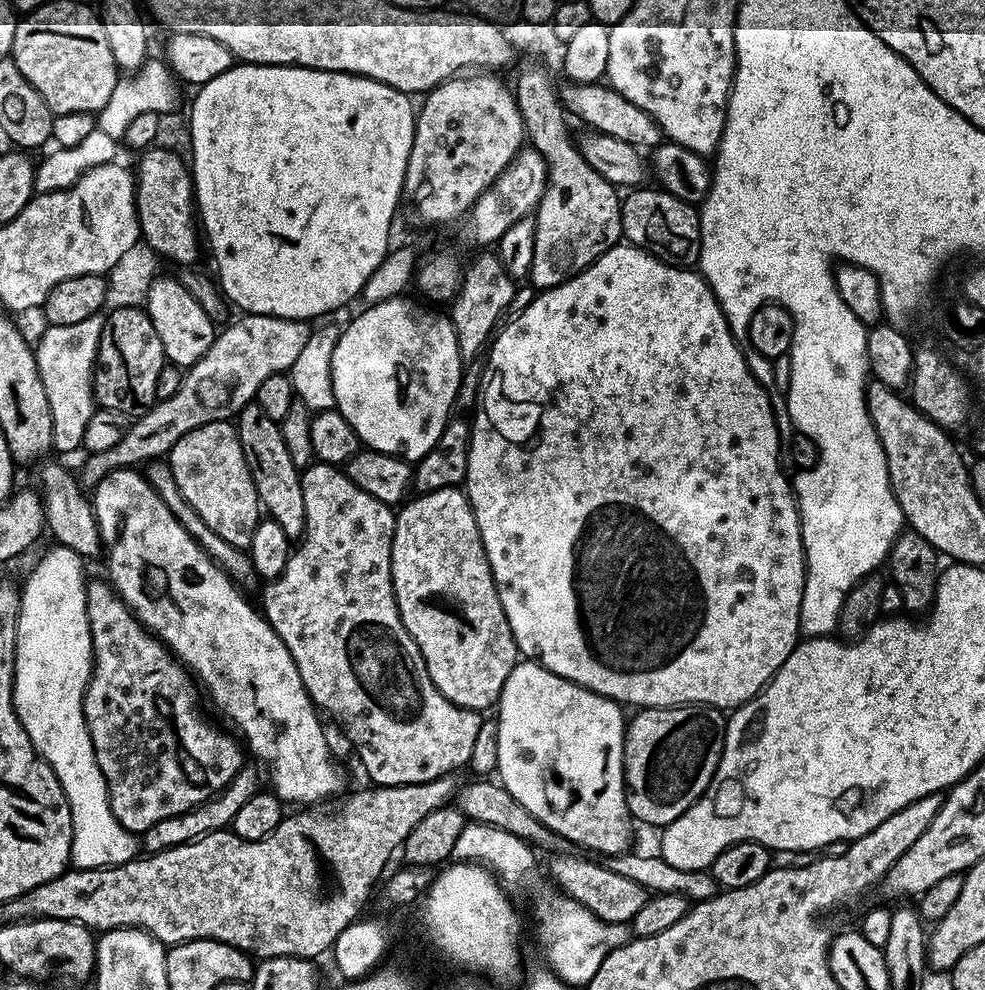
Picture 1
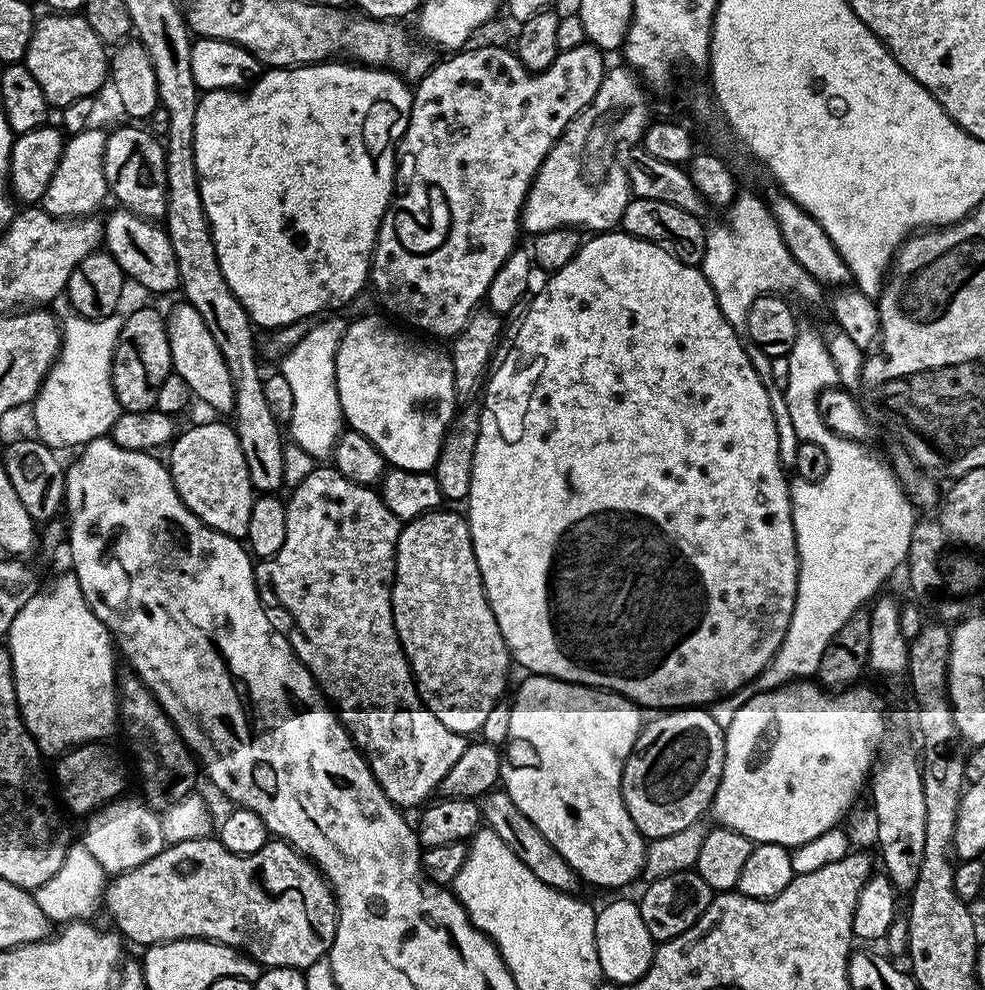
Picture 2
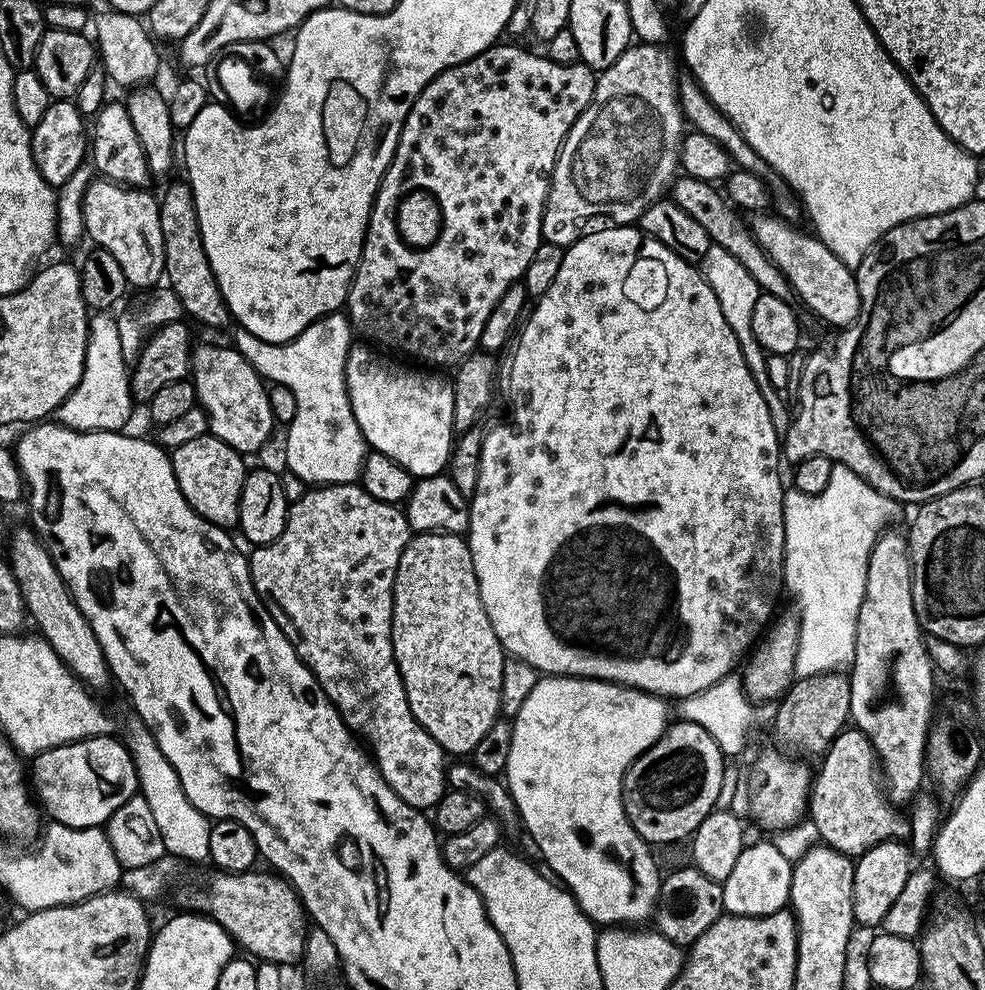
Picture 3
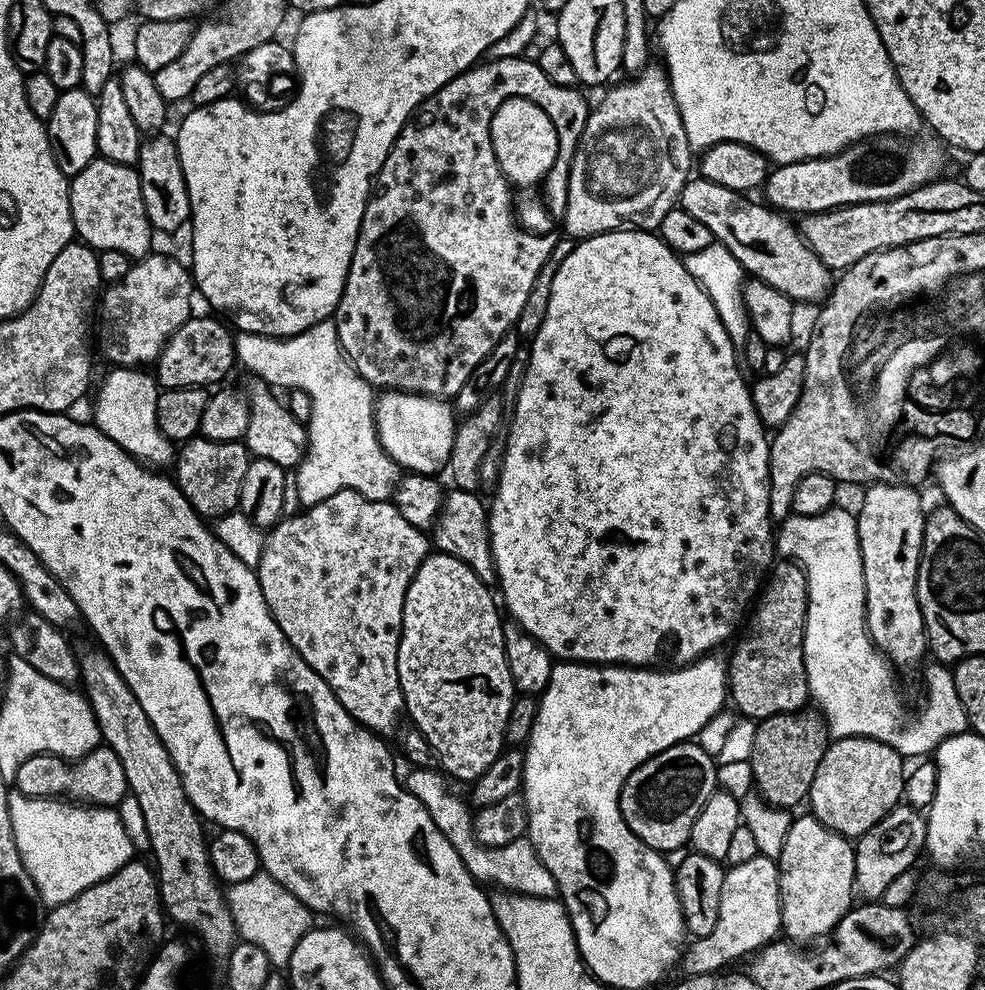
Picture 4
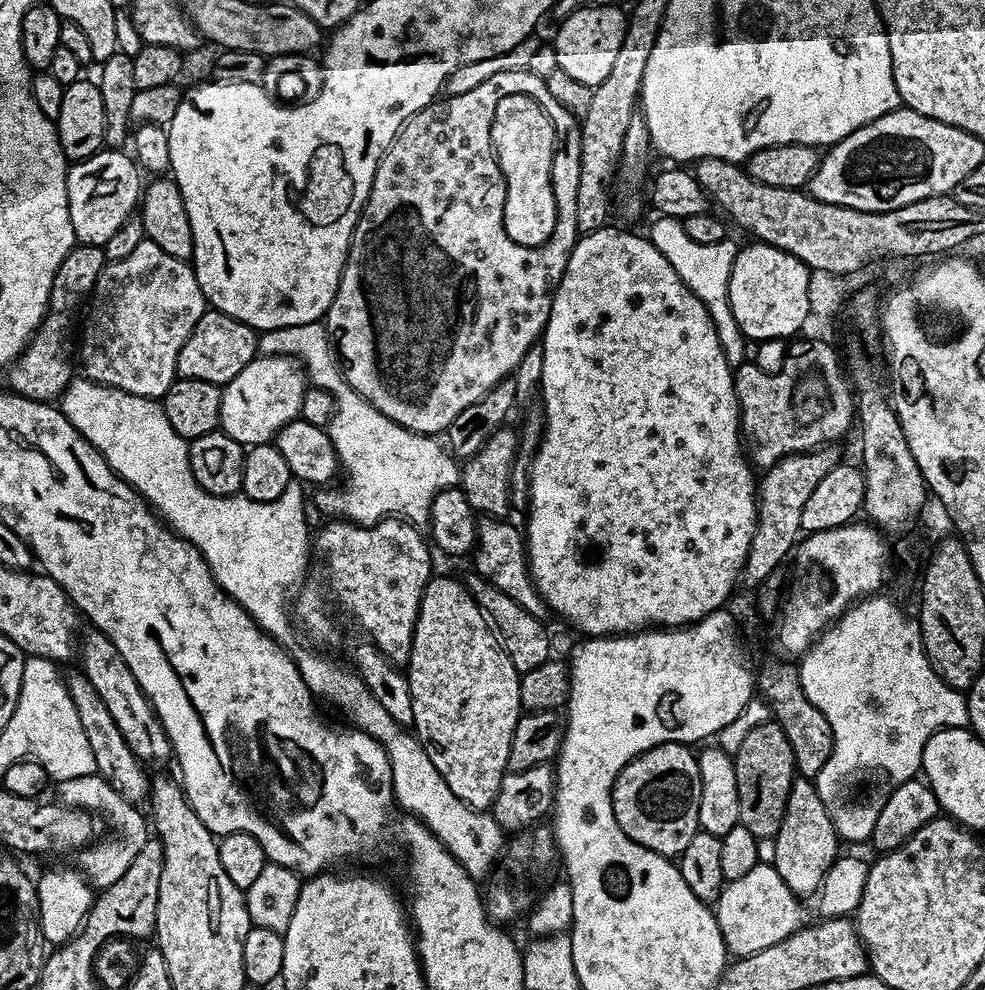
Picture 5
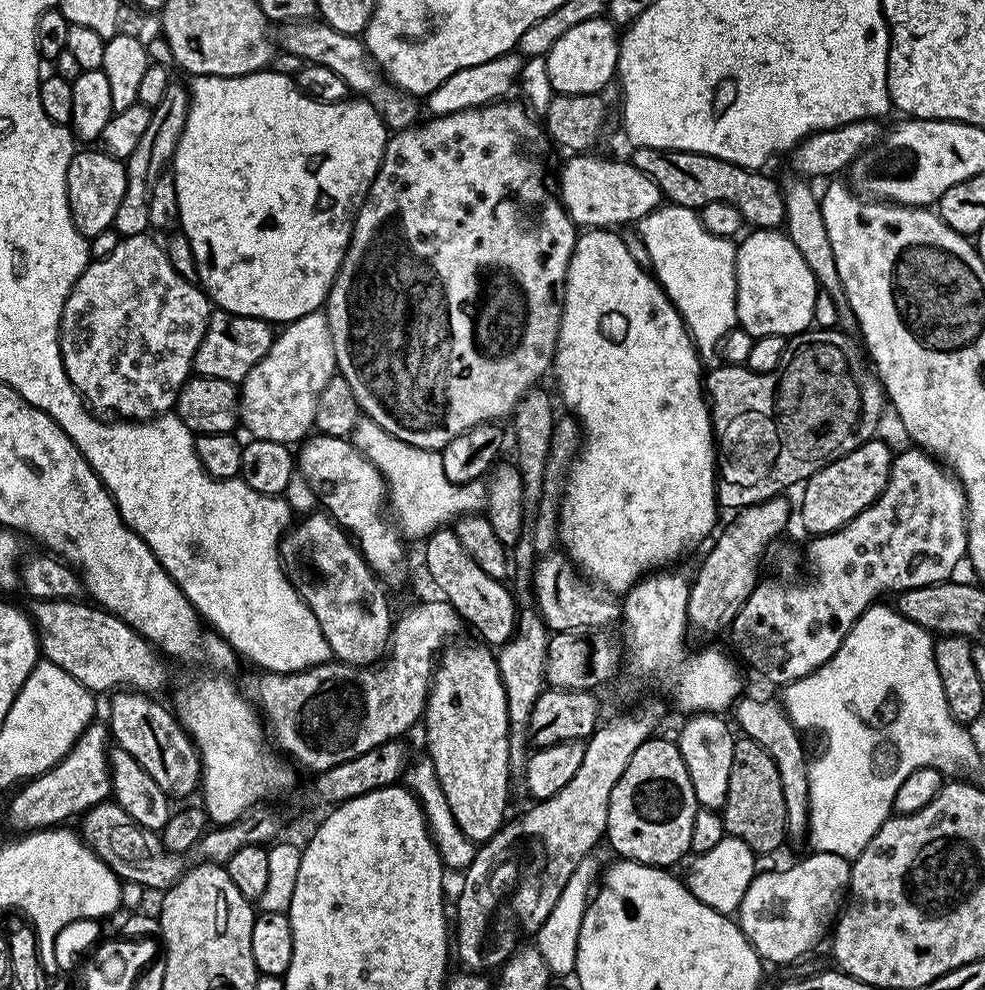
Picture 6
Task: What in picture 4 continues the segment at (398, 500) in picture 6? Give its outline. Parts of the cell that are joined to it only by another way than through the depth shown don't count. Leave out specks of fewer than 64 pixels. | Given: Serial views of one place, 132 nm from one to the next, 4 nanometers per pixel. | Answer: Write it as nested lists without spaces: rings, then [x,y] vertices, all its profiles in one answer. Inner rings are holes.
[[[331,319],[318,322],[314,326],[310,326],[304,332],[299,332],[296,336],[289,336],[287,338],[273,338],[270,336],[258,336],[255,332],[237,331],[234,336],[236,342],[236,359],[239,367],[249,368],[252,371],[253,377],[266,381],[270,386],[277,386],[276,384],[288,384],[289,389],[297,388],[298,390],[306,390],[306,394],[310,394],[310,418],[307,422],[308,429],[308,451],[304,453],[303,460],[296,465],[294,469],[294,483],[298,490],[298,498],[301,505],[307,506],[309,504],[317,504],[326,498],[330,498],[330,494],[338,494],[338,490],[354,490],[361,492],[366,498],[371,500],[387,500],[391,497],[392,492],[396,489],[396,482],[398,479],[398,466],[386,454],[386,450],[380,444],[380,439],[376,433],[376,409],[374,407],[374,389],[371,384],[365,382],[356,369],[353,368],[352,363],[349,362],[348,357],[340,348],[340,339],[336,336],[336,325]]]

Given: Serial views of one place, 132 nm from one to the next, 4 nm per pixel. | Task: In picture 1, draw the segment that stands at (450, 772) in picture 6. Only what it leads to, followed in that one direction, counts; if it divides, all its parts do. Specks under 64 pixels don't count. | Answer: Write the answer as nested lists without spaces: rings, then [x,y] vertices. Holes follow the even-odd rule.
[[[443,488],[433,492],[422,492],[413,495],[396,512],[396,529],[392,539],[392,585],[402,622],[414,638],[414,642],[426,662],[426,670],[430,674],[434,686],[438,686],[438,690],[444,697],[460,708],[485,710],[484,708],[490,707],[491,704],[493,707],[499,701],[500,691],[506,678],[510,678],[510,670],[514,670],[514,666],[518,662],[518,653],[514,634],[510,630],[510,622],[506,622],[506,610],[502,610],[502,598],[498,598],[498,590],[494,586],[494,574],[490,570],[490,562],[486,558],[486,550],[482,546],[482,534],[478,530],[478,522],[474,518],[474,510],[468,501],[467,491],[460,488]]]

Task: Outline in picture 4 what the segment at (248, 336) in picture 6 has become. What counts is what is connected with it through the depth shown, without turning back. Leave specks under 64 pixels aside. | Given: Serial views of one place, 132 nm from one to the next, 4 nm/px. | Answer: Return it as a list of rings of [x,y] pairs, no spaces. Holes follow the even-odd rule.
[[[193,315],[185,324],[178,326],[178,330],[174,330],[154,365],[156,382],[161,389],[207,389],[208,384],[219,385],[224,382],[219,380],[227,378],[232,364],[234,368],[237,359],[233,329],[227,323],[224,325],[222,321],[215,320],[220,318],[212,316]]]

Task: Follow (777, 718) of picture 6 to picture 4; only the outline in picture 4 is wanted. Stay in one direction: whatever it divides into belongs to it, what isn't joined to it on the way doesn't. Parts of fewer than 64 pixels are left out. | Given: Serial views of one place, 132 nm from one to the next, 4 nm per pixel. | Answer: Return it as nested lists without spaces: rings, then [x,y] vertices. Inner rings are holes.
[[[814,815],[796,816],[784,838],[778,865],[783,935],[792,942],[816,942],[827,937],[854,906],[856,849],[853,841],[828,829]]]

